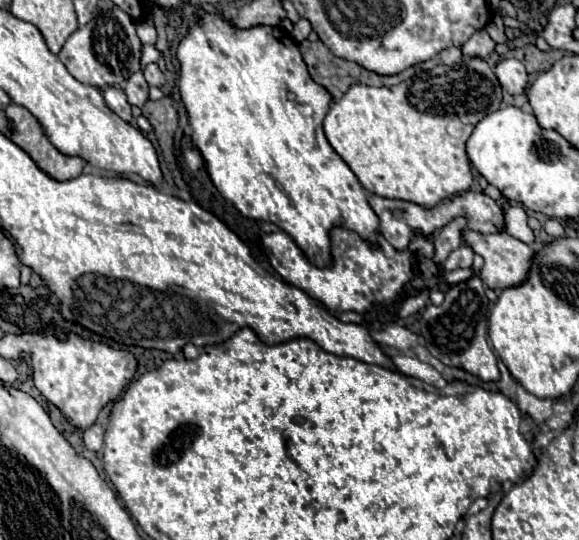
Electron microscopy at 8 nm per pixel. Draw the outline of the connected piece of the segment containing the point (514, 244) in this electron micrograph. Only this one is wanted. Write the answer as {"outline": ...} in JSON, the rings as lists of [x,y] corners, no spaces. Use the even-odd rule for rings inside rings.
{"outline":[[[464,232],[464,238],[468,242],[468,246],[472,246],[472,250],[476,254],[480,254],[484,258],[484,266],[480,270],[480,278],[482,282],[490,288],[490,290],[504,290],[504,288],[514,288],[526,282],[532,260],[534,260],[534,250],[532,246],[520,242],[518,238],[506,234],[506,232],[498,232],[498,234],[478,234],[478,232]]]}

